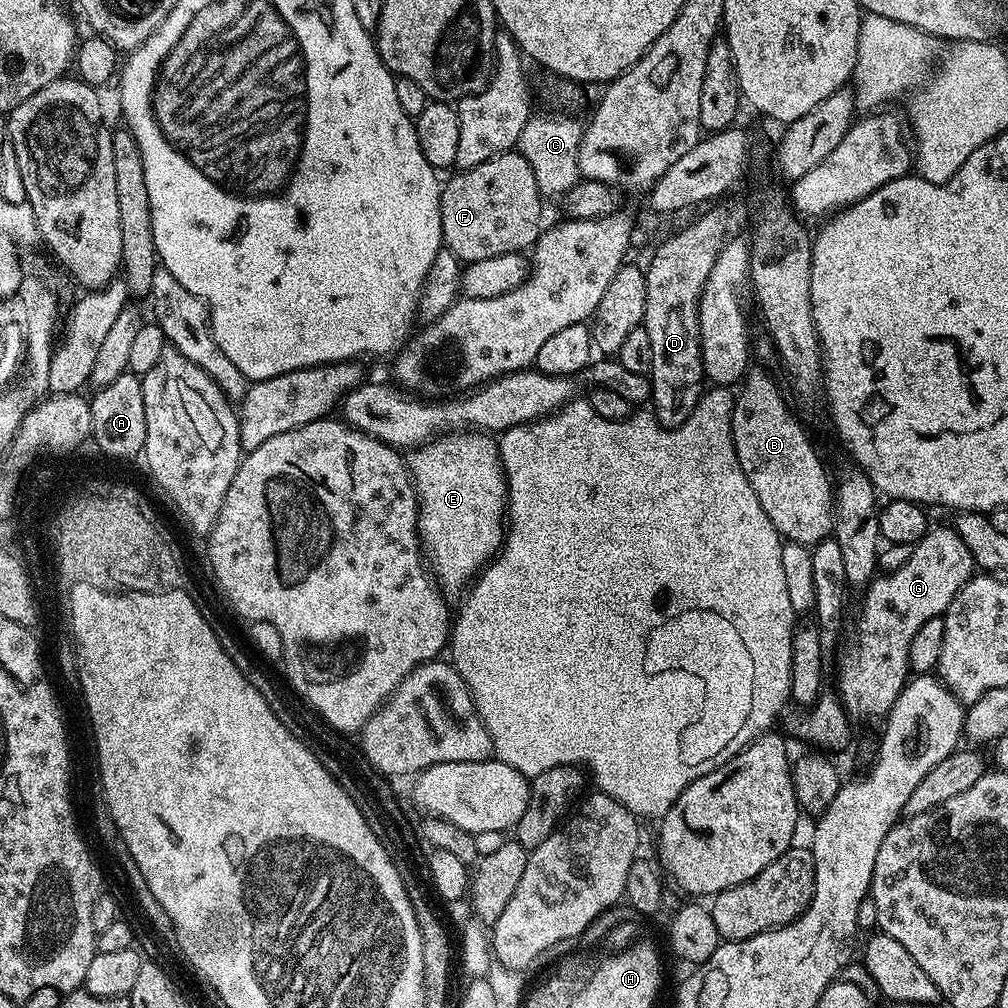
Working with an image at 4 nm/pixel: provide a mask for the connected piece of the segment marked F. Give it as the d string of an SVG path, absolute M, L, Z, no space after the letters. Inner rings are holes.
M517 150L503 152L494 158L490 158L486 162L482 162L478 166L465 168L457 171L455 174L457 176L452 176L449 180L445 179L443 181L440 190L440 213L442 214L444 247L452 251L460 262L463 262L465 265L470 265L474 262L482 262L486 258L498 258L498 254L510 254L511 252L523 253L525 251L524 248L531 249L533 245L535 245L536 241L539 240L542 231L542 225L540 225L540 223L544 220L544 208L540 205L542 195L539 190L539 184L535 181L534 170L530 168L530 164L527 162L526 158L523 157L521 152Z

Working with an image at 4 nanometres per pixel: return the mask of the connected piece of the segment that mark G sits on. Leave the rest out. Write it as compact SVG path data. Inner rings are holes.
M933 527L914 545L905 564L893 572L877 575L863 589L864 601L860 604L860 617L856 620L856 645L841 654L840 669L836 672L836 684L840 687L838 700L849 717L857 716L860 720L868 720L871 716L887 717L910 679L910 642L914 642L914 634L918 634L930 618L943 616L964 583L972 579L974 565L970 550L966 550L966 546L951 531L948 532Z

